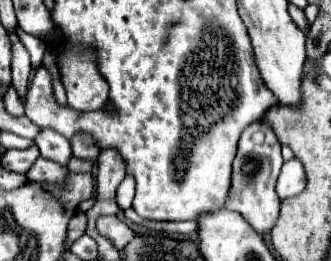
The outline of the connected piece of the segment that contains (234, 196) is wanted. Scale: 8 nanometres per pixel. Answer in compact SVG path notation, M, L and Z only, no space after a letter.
M264 122L250 124L238 144L238 154L232 164L232 186L226 196L226 210L238 212L258 234L268 234L280 214L280 200L276 194L276 180L282 168L282 154L280 154L280 142L270 126Z

